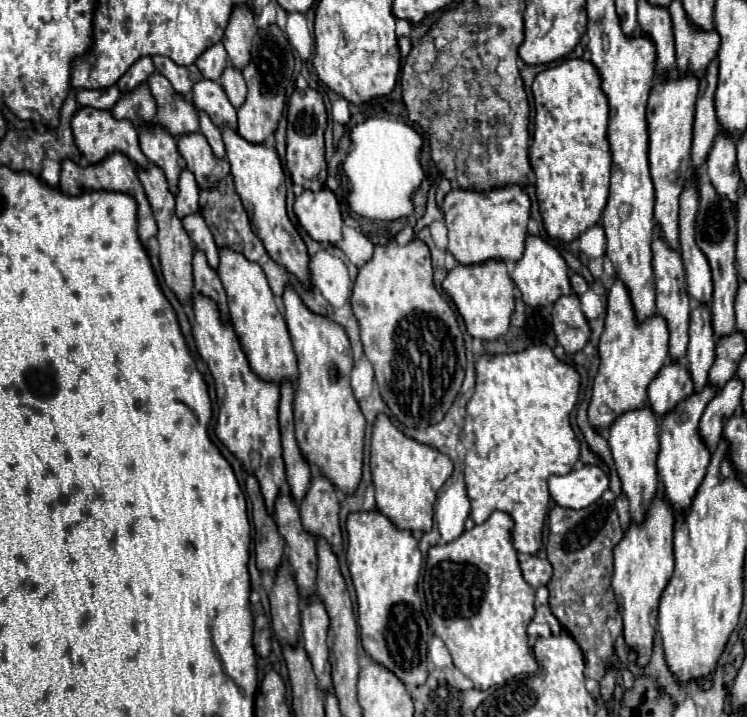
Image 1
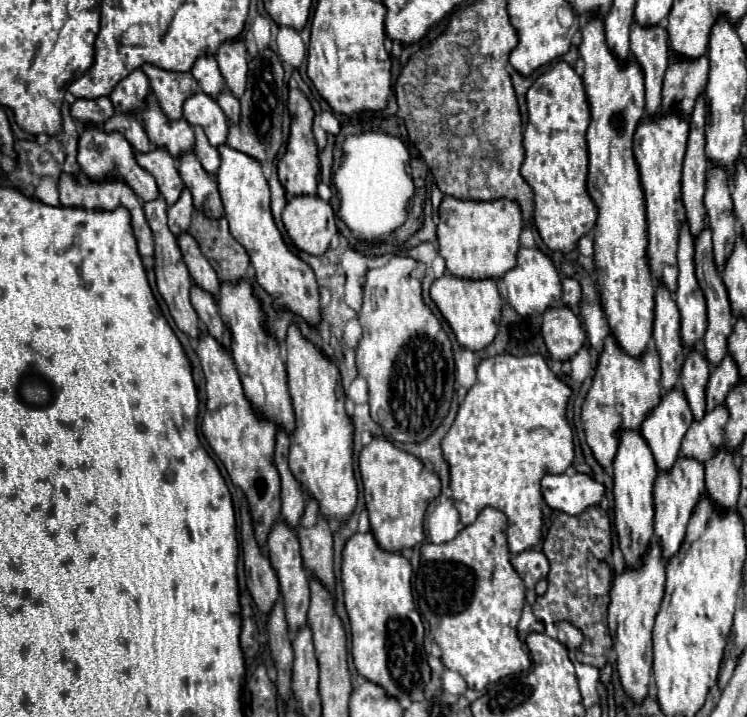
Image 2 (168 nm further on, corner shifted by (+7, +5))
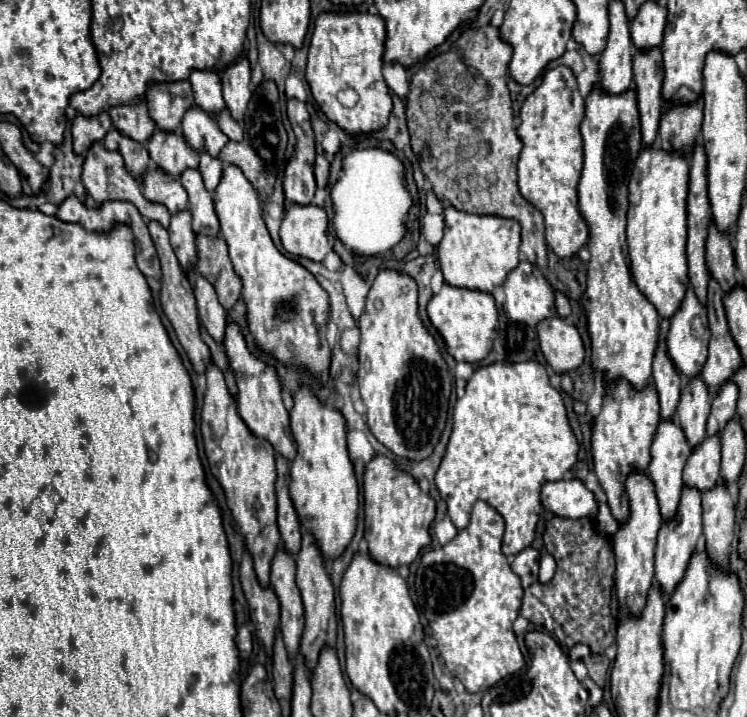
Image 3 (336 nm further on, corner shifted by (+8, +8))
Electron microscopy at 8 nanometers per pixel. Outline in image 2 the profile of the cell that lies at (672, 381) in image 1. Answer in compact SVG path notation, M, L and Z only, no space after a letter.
M679 386L663 392L659 404L643 420L641 434L645 436L661 470L669 470L677 460L681 438L685 436L689 422L693 422L693 414Z

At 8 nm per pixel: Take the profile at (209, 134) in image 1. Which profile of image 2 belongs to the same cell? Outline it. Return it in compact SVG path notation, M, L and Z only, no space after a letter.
M193 126L193 132L195 132L195 154L197 154L199 162L203 164L203 168L207 172L215 174L217 168L219 168L219 162L221 162L217 148L209 144L209 140L207 140L207 136L205 136L201 126Z

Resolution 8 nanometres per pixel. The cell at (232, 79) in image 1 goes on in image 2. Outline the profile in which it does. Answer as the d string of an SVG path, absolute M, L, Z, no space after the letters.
M225 88L225 90L217 96L217 104L221 106L221 110L225 110L225 114L227 114L227 118L229 118L231 122L237 122L237 118L239 118L239 100L231 94L229 88Z

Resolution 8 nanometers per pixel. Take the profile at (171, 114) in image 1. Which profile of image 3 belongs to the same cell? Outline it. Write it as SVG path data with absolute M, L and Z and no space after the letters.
M158 129L146 143L146 149L154 165L174 179L178 179L186 169L198 169L198 153L178 131L166 133Z

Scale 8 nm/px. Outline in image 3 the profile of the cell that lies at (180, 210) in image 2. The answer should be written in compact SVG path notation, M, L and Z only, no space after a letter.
M180 211L172 215L172 223L168 227L170 243L176 251L176 257L184 273L190 273L196 265L196 235L192 231L190 221L192 221L190 211Z

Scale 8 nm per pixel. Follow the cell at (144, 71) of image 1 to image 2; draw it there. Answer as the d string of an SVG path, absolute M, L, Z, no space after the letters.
M137 68L113 88L109 98L115 110L141 110L145 106L147 92L149 92L149 78L141 68Z

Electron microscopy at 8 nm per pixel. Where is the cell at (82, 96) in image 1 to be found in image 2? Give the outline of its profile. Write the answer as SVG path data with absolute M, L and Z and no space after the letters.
M107 96L89 100L89 98L77 98L71 106L71 116L79 118L81 122L97 122L97 126L101 126L105 122L105 118L109 118L109 114L113 114L113 104Z

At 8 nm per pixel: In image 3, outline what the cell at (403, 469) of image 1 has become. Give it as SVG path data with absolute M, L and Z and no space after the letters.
M374 457L364 473L364 537L368 541L370 557L392 569L408 567L420 551L432 543L430 523L434 521L436 505L430 495L422 493L418 483L404 471L398 471L388 457Z

